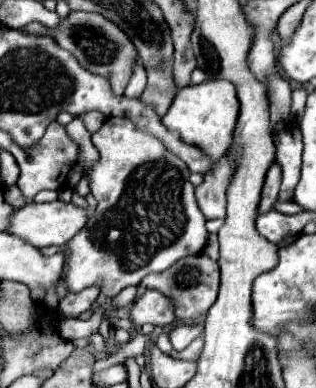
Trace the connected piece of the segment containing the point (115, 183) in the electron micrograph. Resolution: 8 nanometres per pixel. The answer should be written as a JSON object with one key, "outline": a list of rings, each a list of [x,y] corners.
{"outline":[[[109,117],[103,127],[93,133],[93,145],[101,153],[97,165],[91,169],[91,193],[97,199],[97,209],[91,215],[89,225],[85,225],[85,229],[81,229],[81,233],[77,233],[71,241],[59,247],[42,248],[41,252],[45,256],[67,253],[67,273],[63,283],[69,293],[79,293],[97,285],[101,295],[115,297],[121,289],[139,285],[145,275],[165,271],[175,261],[201,253],[209,233],[205,229],[205,217],[193,195],[195,187],[187,181],[187,165],[177,155],[169,153],[157,137],[137,129],[131,121]]]}

